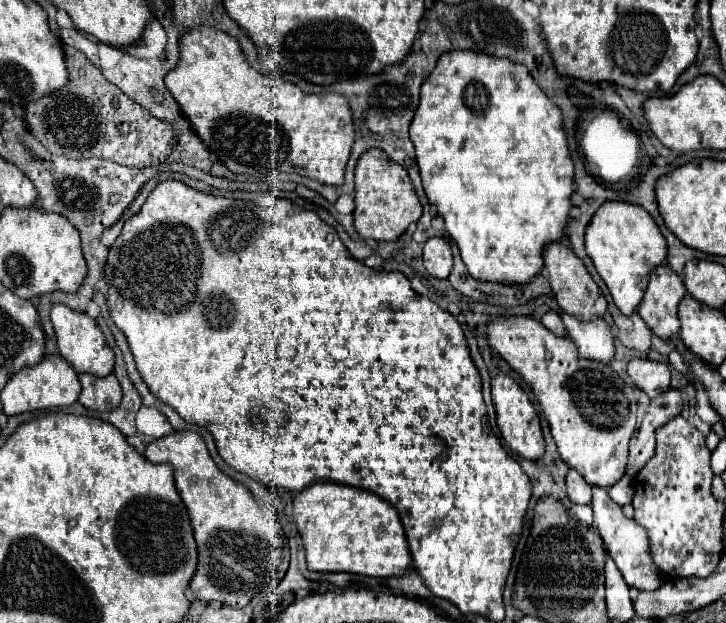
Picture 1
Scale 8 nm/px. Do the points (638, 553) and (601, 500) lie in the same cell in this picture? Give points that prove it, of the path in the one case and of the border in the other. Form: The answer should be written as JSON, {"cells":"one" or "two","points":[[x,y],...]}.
{"cells":"one","points":[[619,522]]}

